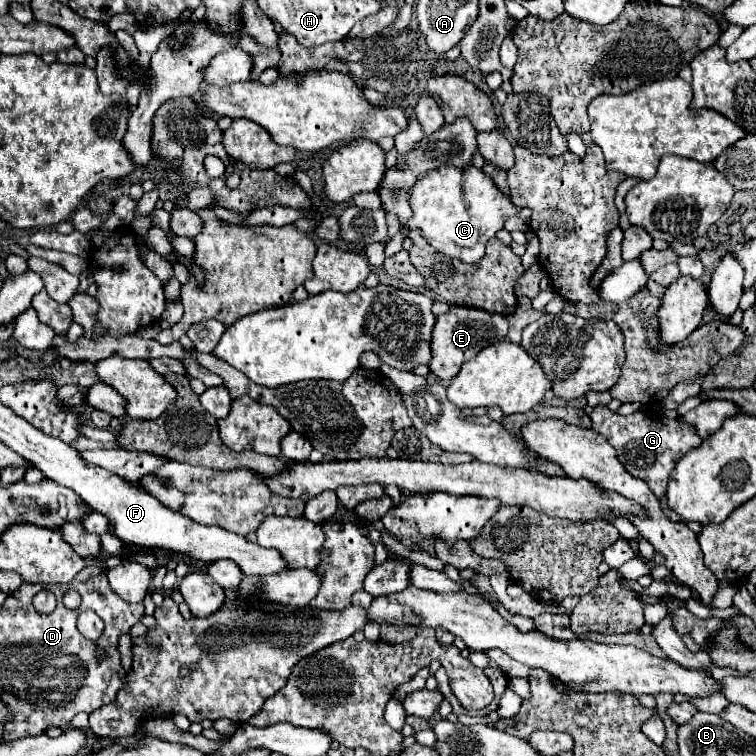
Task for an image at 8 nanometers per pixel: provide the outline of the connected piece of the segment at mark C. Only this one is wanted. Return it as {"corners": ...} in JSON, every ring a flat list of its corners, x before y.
{"corners":[[445,165,437,171,421,175,411,189,411,207,413,219,407,223,407,229,419,227,421,235,437,251,463,263,481,261,485,255,485,243,505,227,509,217,519,213,519,207,513,205,493,179,475,165,463,169]]}

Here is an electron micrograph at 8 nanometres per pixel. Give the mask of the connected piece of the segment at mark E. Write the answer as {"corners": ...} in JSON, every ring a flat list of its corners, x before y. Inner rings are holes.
{"corners":[[451,305,447,313,443,313,435,319,435,327,431,333,431,361,427,367,439,379,449,381,459,373,459,369,465,361,473,359,485,347,489,347,497,341,503,341,507,337,507,329,509,329,509,323,507,323,505,315]]}

